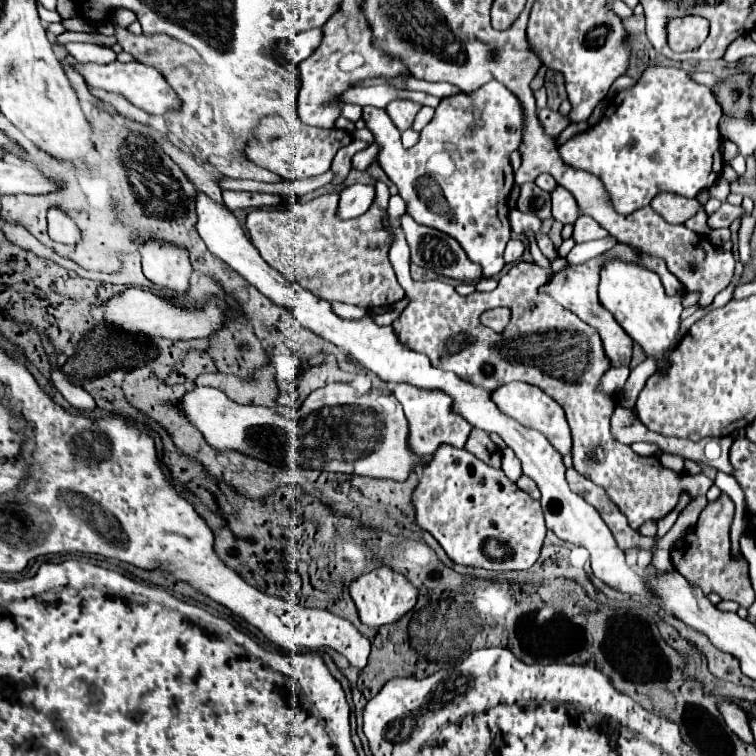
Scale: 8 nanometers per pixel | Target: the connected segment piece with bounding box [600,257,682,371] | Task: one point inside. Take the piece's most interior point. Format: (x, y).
(633, 294)

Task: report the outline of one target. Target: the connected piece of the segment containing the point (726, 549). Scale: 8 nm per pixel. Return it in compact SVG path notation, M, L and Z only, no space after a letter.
M722 493L718 501L708 503L696 527L674 543L670 551L672 565L680 575L684 575L692 585L698 585L704 593L718 593L722 599L736 601L740 607L750 607L754 603L754 589L748 575L748 561L742 555L734 557L730 547L732 517L734 517L734 503Z

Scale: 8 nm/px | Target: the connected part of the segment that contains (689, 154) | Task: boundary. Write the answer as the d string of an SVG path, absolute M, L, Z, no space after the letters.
M648 67L636 87L620 91L610 101L604 117L594 127L574 135L558 151L568 165L586 169L600 177L618 213L626 215L650 205L650 201L662 191L682 197L696 197L702 189L712 187L724 167L720 153L722 139L718 131L720 115L722 111L718 109L718 101L714 101L714 93L708 87L692 81L686 71L676 67Z

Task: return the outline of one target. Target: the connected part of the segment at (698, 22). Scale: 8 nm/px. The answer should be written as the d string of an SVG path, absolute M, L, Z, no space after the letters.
M682 17L668 25L668 45L672 51L696 49L708 37L708 21L704 17Z

